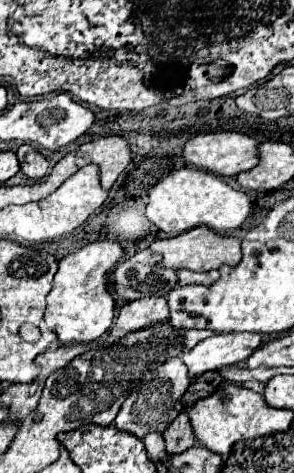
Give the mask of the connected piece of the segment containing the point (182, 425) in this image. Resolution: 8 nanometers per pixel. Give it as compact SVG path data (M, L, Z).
M182 409L178 413L178 417L166 427L166 431L162 435L164 435L164 441L166 441L168 453L182 453L188 447L192 447L194 445L194 433L192 433L192 427L190 427L188 411Z

